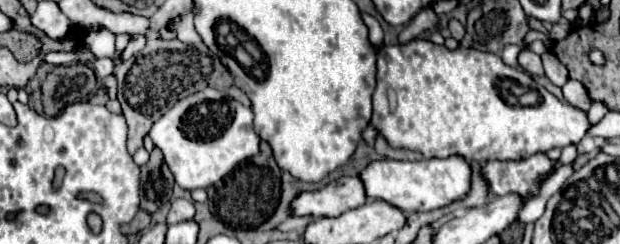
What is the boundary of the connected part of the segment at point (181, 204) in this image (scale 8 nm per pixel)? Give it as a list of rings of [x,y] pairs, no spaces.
[[[175,199],[171,203],[169,213],[167,213],[167,225],[189,221],[189,219],[193,219],[193,215],[195,215],[195,207],[193,207],[191,201],[187,201],[187,199]]]

